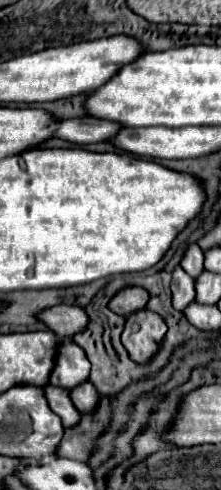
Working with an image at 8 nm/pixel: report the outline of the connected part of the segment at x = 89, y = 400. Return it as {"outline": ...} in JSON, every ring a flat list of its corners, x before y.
{"outline":[[87,381,81,387,75,387,69,395,71,395,71,401,73,401,73,405,77,407,79,413,83,413,83,415,93,415,95,413,97,403,99,403,99,393,93,387,93,383]]}

